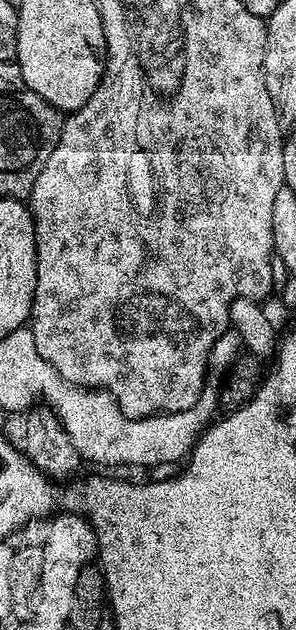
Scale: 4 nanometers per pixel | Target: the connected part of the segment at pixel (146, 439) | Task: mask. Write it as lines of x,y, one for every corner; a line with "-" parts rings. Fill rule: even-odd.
209,378
204,381
204,392
185,412
166,412
147,416
141,420
122,414
116,399
108,392
94,388
78,388
61,383
60,408
64,429
74,442
74,450
81,461
92,464
133,464
136,468
156,468
159,464
183,461
191,453
200,433
217,415
221,381
-
216,412
216,413
215,413
-
213,415
213,416
212,416
-
212,416
212,417
211,417

